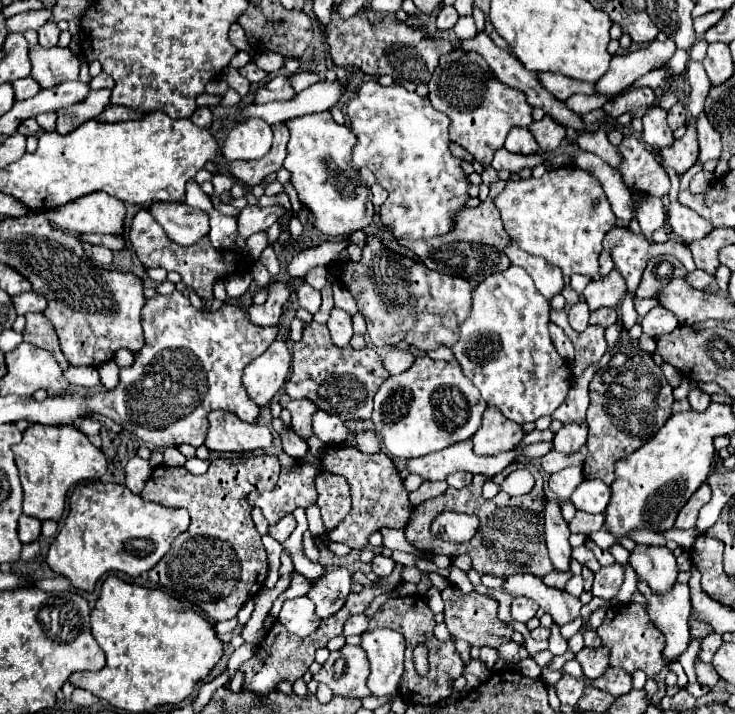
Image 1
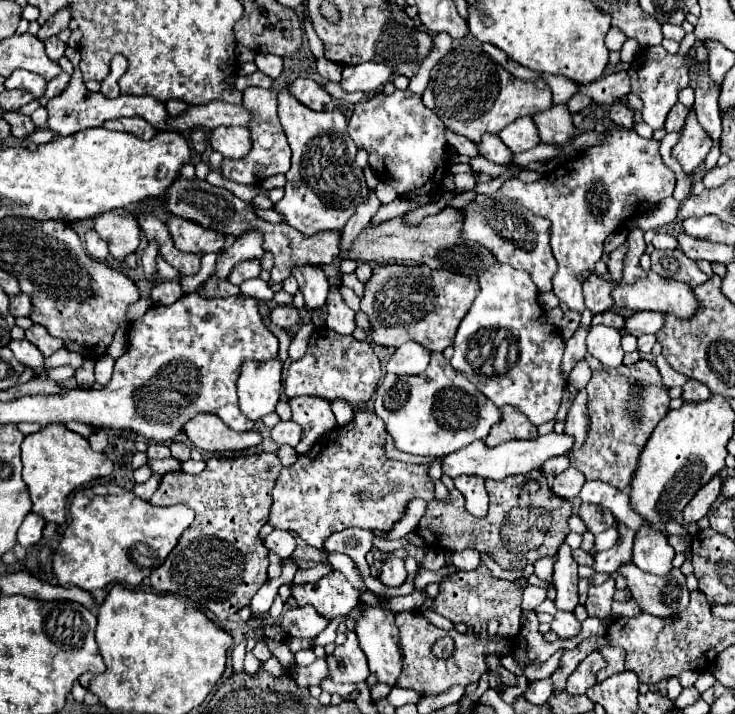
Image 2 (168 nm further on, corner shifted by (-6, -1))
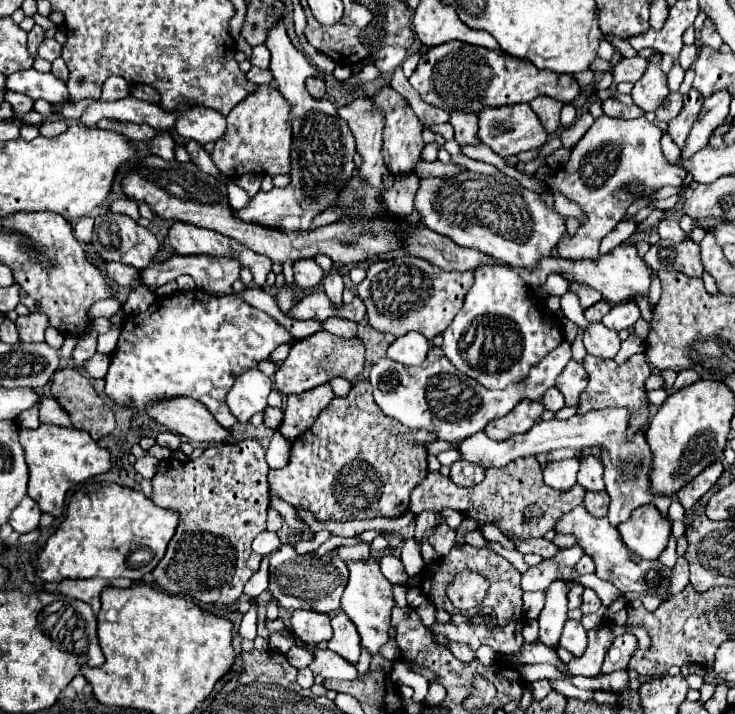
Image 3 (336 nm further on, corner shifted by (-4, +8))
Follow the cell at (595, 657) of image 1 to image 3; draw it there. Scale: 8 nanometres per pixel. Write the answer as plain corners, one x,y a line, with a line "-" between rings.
622,634
622,636
614,638
614,642
606,654
606,660
602,664
602,672
608,674
614,670
626,668
636,646
638,646
638,642
636,642
636,636
632,636
632,634

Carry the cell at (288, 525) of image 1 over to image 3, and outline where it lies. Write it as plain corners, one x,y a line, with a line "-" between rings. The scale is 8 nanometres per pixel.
264,530
264,532
260,532
256,538
254,538
254,542
252,542
252,546
254,546
254,552
258,552
258,554
262,554
262,556
266,556
266,554
274,554
278,548
280,548
280,538
278,538
278,532
270,532
270,530

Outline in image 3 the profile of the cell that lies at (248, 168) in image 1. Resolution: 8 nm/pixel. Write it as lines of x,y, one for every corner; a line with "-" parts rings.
258,84
252,94
248,94
232,112
228,114
226,138
220,138
210,154
214,164
230,178
242,174
286,174
290,170
290,144
292,130
288,120
286,100
274,84

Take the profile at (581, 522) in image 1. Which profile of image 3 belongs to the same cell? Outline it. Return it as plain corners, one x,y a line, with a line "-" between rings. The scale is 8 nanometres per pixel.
586,492
584,496
584,508
596,518
604,518
608,514
608,504
610,496
606,492

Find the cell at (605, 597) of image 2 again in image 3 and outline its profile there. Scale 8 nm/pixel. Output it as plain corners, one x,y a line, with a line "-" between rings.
586,588
582,598
584,598
584,602
582,602
582,612
584,612
584,614
588,614
588,612
596,612
596,610
602,606
598,594
596,594
592,588

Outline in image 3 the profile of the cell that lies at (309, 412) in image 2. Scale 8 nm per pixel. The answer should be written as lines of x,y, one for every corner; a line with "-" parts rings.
330,384
318,386
314,390
302,392
302,394
290,394
286,400
284,422
280,426
280,432
290,442
294,442
314,424
314,418
318,418
318,414
322,410
326,410
326,406
332,402
332,398
334,398
334,392
332,392

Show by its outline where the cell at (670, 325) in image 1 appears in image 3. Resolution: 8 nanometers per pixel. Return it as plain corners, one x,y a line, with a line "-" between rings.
634,300
614,304
612,310
602,318
602,324
606,324
612,330
622,330
622,328
632,328
638,320
642,318
640,308

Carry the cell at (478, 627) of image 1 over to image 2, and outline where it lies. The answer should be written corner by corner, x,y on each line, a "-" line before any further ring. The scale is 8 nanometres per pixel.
482,561
478,569
474,571
456,571
450,579
440,583
440,593
434,597
432,609
444,617
448,617
452,623
466,623
466,625
486,625
490,619
500,621
498,633
506,639
512,639
520,633
520,613
522,613
522,589
520,585
514,585
504,579
496,579
492,571

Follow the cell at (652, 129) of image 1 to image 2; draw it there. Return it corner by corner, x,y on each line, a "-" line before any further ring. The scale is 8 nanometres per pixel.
686,35
678,55
668,55
664,47
648,47
642,51
642,55
630,65
628,75
632,79
632,93
636,93
642,99
642,119
652,127
652,129
662,129
668,111
672,105
678,103
678,91
688,87
688,67
684,63
682,53
688,53
688,49
696,43
694,35

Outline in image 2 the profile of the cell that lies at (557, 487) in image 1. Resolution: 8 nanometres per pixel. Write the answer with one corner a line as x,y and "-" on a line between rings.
568,467
566,471
562,471
560,475
554,477
552,481
552,491
556,495
560,495
562,499
576,499
576,495
580,493
580,487
584,485
584,475
580,471
576,471
574,467

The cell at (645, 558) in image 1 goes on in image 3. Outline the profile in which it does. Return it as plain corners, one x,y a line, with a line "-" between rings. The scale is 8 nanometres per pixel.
642,506
638,510
634,510
634,514
630,516
628,522
624,522
622,526
618,526
622,540
626,542
626,546
630,546
630,550
634,554
638,554
644,560
658,560
660,554
664,552
664,548
668,546
670,540
670,520
666,516
662,516
654,506

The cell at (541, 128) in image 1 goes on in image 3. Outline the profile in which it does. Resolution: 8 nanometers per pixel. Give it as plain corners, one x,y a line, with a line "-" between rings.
538,96
530,102
532,110
536,112
536,116
540,118
542,126
546,128
546,132
554,134
560,128
560,110
562,110
562,102
550,98
550,96

